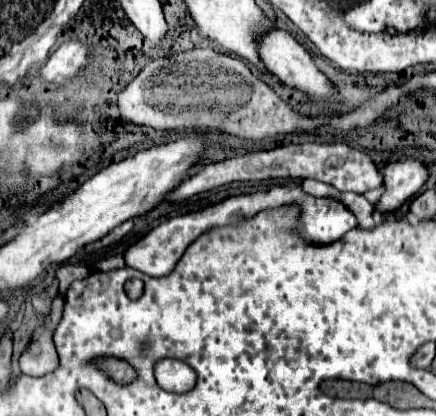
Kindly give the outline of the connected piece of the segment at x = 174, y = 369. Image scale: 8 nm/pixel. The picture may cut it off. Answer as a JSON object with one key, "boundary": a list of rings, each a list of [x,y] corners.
{"boundary":[[[160,359],[154,365],[154,375],[160,387],[174,393],[190,391],[196,385],[196,371],[178,359]]]}

